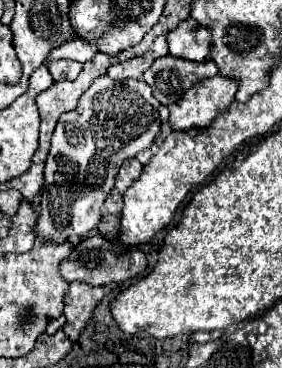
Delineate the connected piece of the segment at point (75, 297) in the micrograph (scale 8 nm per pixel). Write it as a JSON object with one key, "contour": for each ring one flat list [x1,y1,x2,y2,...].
{"contour":[[78,281,70,283,70,289,64,295,64,317,66,317,64,333,70,337,70,341,78,339,80,331,92,317,92,311,98,305,98,301,116,287,118,287,116,283,104,287,92,287,88,283,78,283]]}

